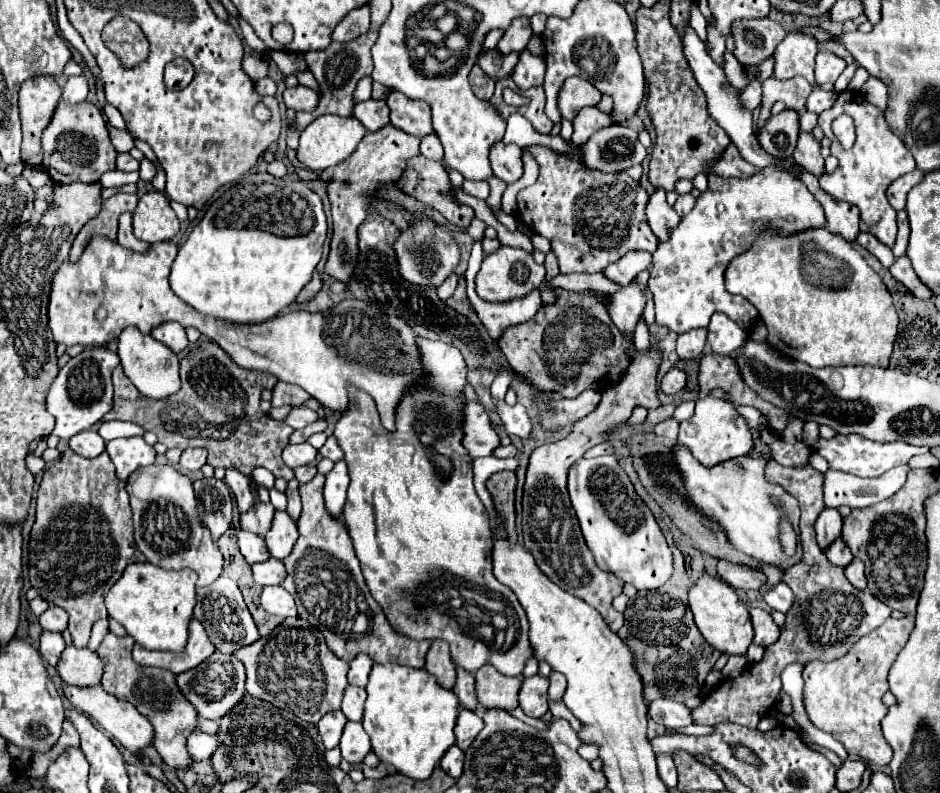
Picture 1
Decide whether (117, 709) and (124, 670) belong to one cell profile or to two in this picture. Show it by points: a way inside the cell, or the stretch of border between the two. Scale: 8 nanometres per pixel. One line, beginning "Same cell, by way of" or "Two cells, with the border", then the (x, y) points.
Two cells, with the border (101, 685), (107, 694), (130, 702), (145, 718), (148, 718), (155, 731), (154, 746)

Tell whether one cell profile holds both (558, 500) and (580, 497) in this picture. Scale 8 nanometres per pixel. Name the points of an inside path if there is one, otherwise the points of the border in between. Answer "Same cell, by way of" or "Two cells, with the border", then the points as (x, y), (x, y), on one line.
Two cells, with the border (579, 460), (568, 471), (568, 495), (575, 509), (583, 538), (589, 550), (593, 553), (597, 566), (601, 570), (609, 572)

